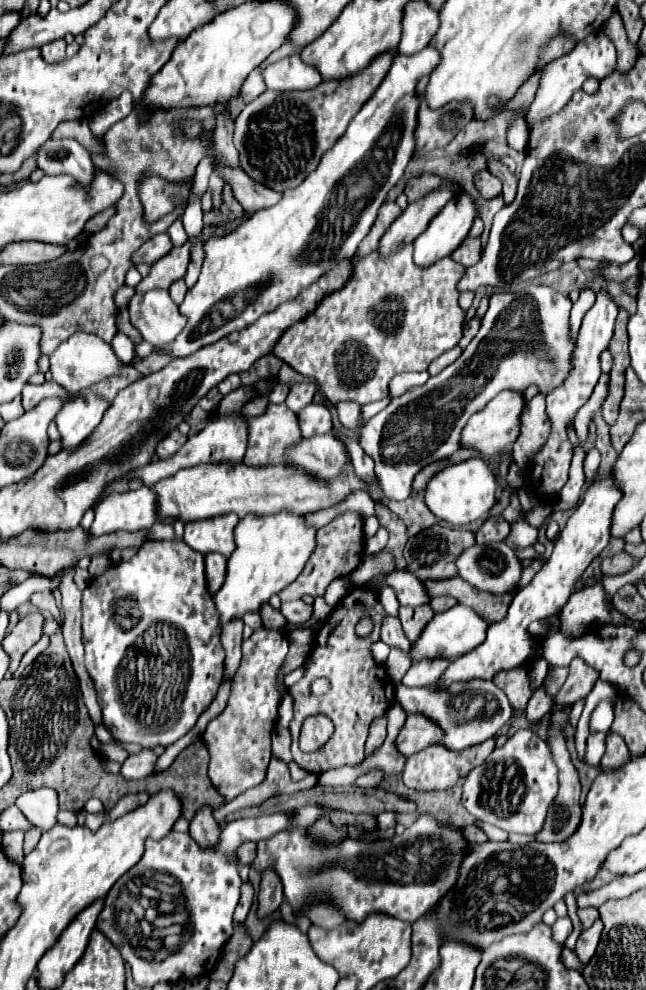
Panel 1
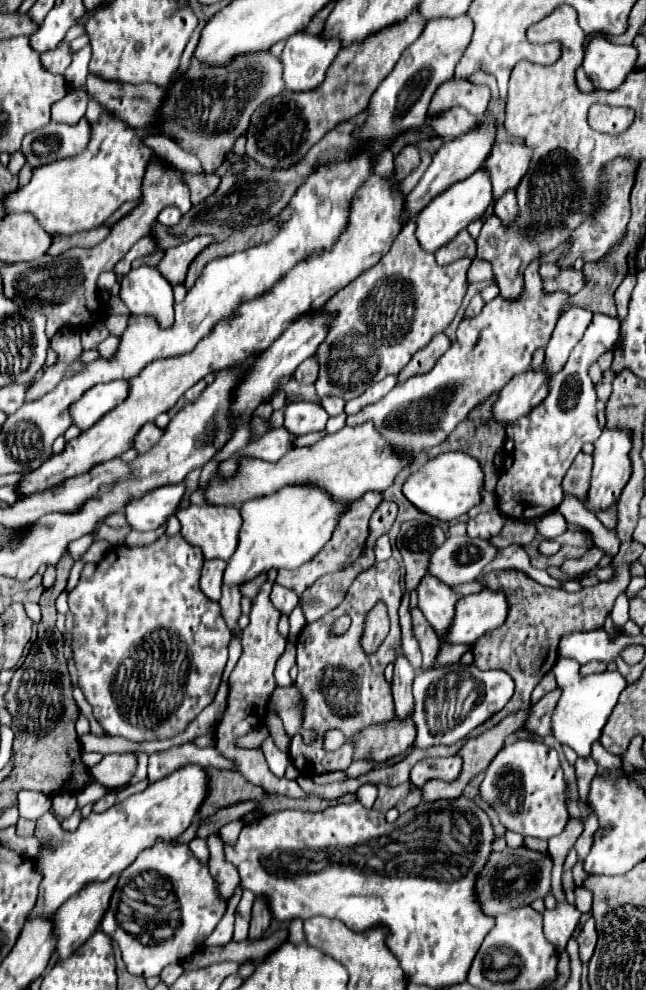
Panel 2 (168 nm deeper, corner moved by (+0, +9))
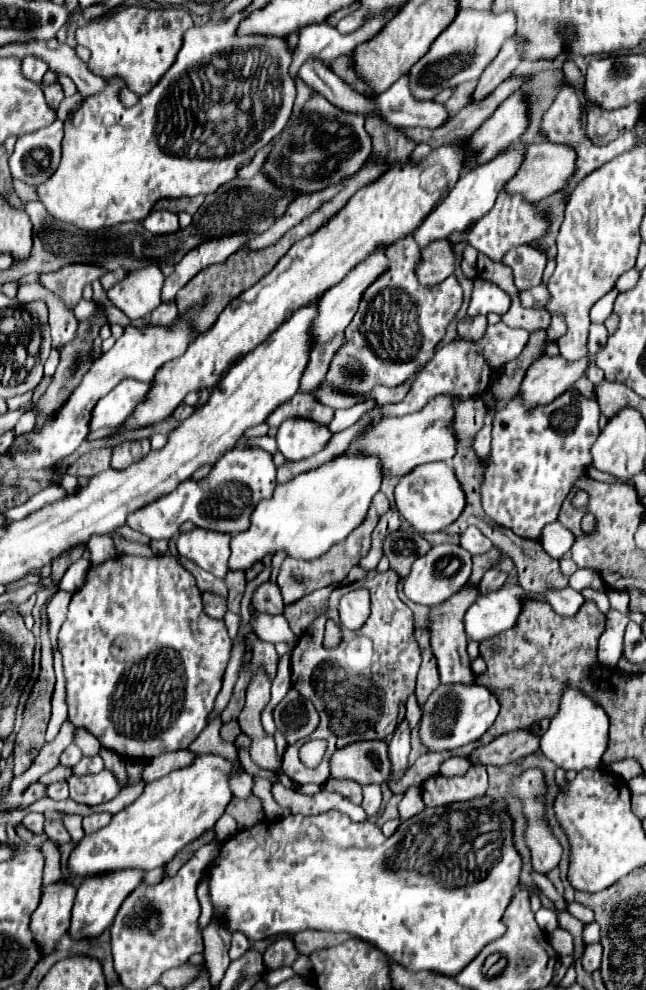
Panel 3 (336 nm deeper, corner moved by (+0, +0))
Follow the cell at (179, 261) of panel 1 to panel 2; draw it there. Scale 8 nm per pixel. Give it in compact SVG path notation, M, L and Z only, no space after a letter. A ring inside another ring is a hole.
M197 236L195 240L189 240L181 246L169 248L165 252L165 258L159 262L159 272L171 282L171 286L175 284L183 284L185 274L189 264L195 260L195 256L207 248L213 242L211 236Z

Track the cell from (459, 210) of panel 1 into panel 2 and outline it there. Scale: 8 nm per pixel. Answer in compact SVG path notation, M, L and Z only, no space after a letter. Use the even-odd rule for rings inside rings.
M481 166L477 172L473 172L469 178L449 186L443 190L439 196L435 196L415 218L417 222L417 240L423 246L423 250L429 250L431 254L451 242L455 234L463 228L467 228L473 220L481 218L481 214L487 210L487 206L493 202L493 192L491 192L491 178L489 170Z

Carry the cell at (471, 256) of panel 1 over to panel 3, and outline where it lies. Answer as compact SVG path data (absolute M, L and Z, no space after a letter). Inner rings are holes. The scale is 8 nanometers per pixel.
M445 239L445 241L431 243L427 249L421 251L423 259L417 267L419 283L435 285L435 283L441 283L443 279L447 279L455 271L457 257L455 257L453 247L455 245L447 243L447 239Z

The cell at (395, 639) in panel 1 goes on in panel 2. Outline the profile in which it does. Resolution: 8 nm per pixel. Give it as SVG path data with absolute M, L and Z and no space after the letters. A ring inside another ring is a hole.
M401 654L395 662L395 678L393 678L393 684L391 684L393 702L395 702L395 720L399 720L399 722L411 718L413 708L415 708L415 700L413 700L413 694L411 694L413 678L415 678L413 668L405 660L405 656Z

